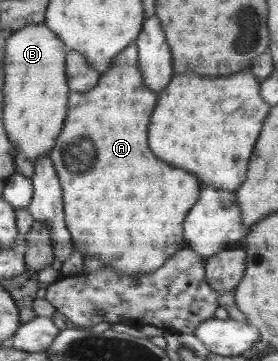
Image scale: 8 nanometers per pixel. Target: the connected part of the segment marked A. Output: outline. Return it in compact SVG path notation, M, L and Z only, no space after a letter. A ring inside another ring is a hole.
M132 42L115 57L111 67L101 75L96 88L90 88L90 92L82 94L79 92L69 94L64 126L54 141L54 148L49 152L63 190L65 225L74 242L74 250L80 251L84 258L86 256L98 258L104 266L108 265L122 275L152 272L186 246L182 224L187 212L200 197L203 188L196 175L188 174L182 168L174 168L158 160L148 150L146 144L148 120L152 110L156 108L156 102L158 94L144 86L138 66L137 49ZM84 140L90 140L90 144L96 148L96 164L94 164L94 154L82 152L86 160L82 160L82 164L76 164L74 162L76 152L64 150L68 146L82 144Z

